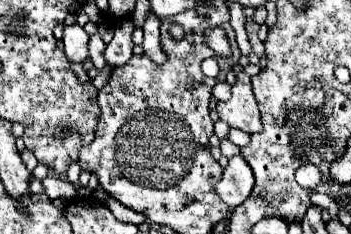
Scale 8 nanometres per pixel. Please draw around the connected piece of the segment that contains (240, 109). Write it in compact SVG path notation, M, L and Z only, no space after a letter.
M237 73L237 83L233 85L231 99L225 103L217 103L215 109L219 113L219 119L225 121L229 127L241 129L249 135L263 131L259 107L251 91L251 79L245 73Z

